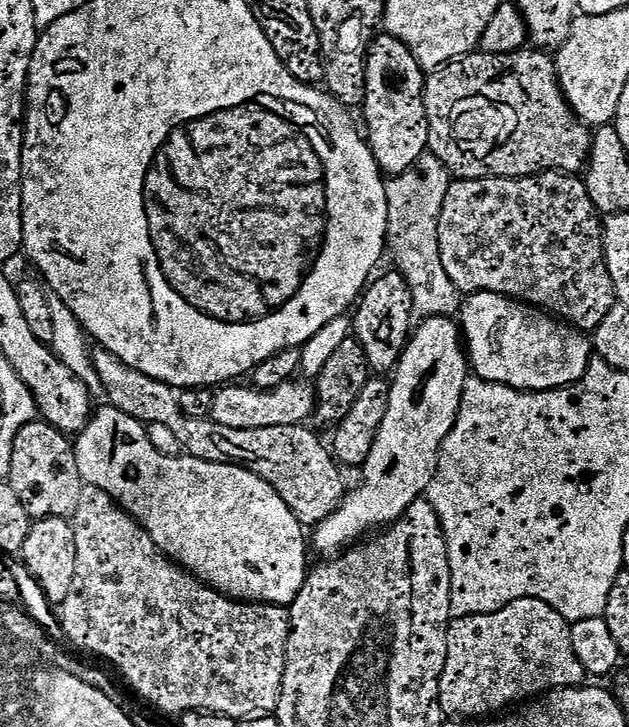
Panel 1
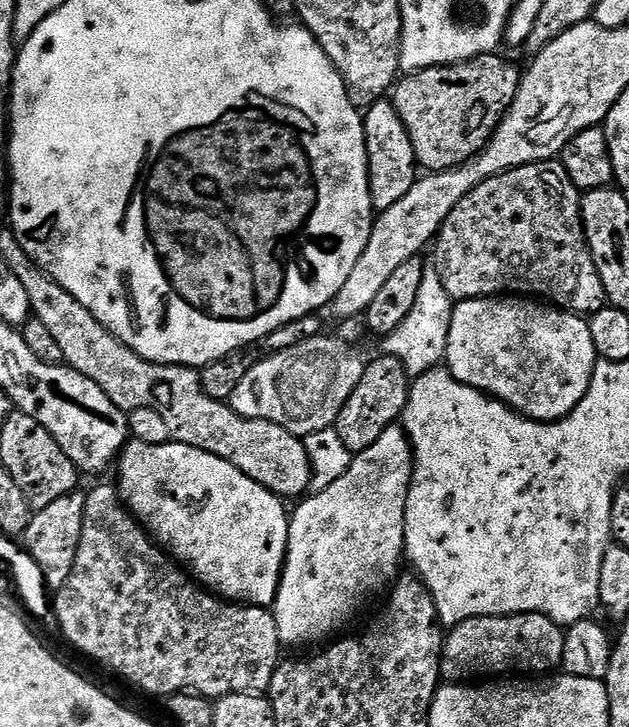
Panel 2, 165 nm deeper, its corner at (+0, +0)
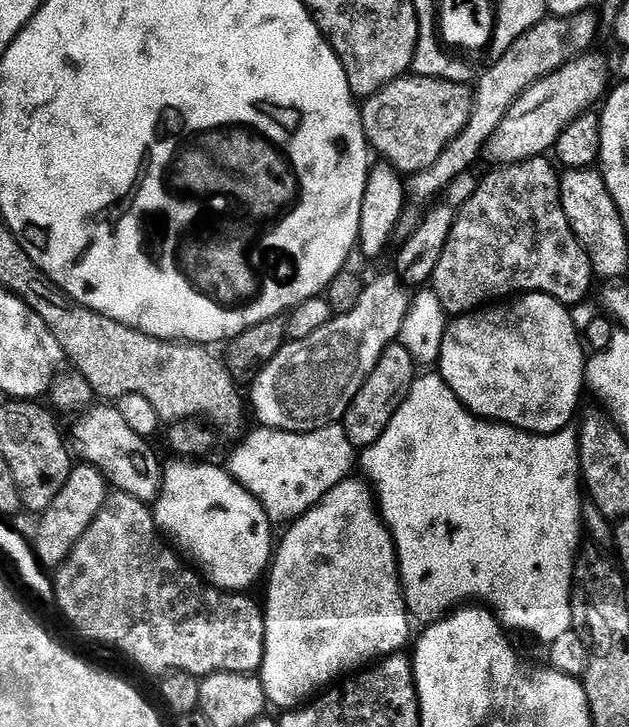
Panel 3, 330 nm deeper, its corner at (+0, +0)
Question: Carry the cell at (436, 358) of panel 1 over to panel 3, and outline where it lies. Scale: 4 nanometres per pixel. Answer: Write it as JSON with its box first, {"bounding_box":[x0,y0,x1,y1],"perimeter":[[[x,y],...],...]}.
{"bounding_box":[259,478,410,710],"perimeter":[[[347,478],[334,486],[320,501],[317,502],[304,516],[293,520],[284,541],[279,541],[270,565],[270,575],[267,577],[268,601],[263,601],[264,613],[264,657],[259,670],[260,681],[266,690],[266,698],[274,709],[291,710],[301,707],[311,701],[317,694],[323,693],[329,686],[335,685],[341,678],[355,674],[365,666],[379,661],[381,658],[399,653],[408,644],[408,624],[410,617],[404,601],[404,588],[400,585],[400,561],[396,559],[396,544],[392,540],[392,531],[384,524],[380,515],[377,497],[373,489],[363,479]]]}

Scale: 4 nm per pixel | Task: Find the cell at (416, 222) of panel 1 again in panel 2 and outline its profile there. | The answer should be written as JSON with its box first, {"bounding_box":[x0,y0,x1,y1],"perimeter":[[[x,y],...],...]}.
{"bounding_box":[383,266,454,378],"perimeter":[[[435,266],[425,267],[422,274],[422,287],[418,290],[418,299],[410,314],[388,336],[383,337],[383,355],[398,358],[408,371],[409,377],[415,378],[426,374],[432,368],[439,368],[445,363],[448,355],[448,339],[450,338],[450,322],[454,302],[450,294],[446,294],[446,286],[442,286],[442,278]]]}

